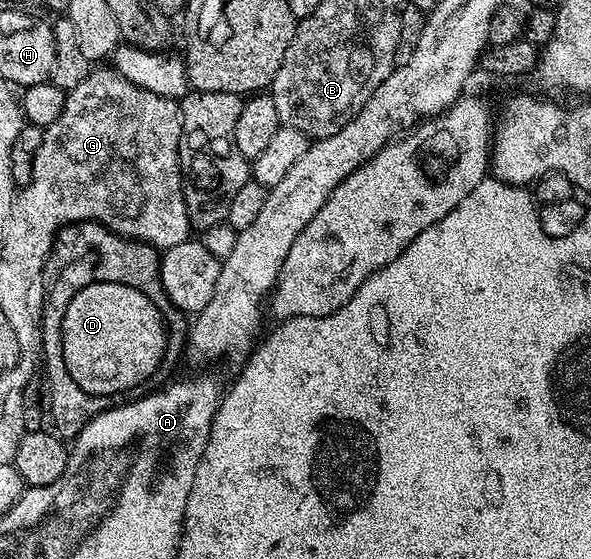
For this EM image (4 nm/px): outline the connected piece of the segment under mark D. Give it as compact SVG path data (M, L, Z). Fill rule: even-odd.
M88 283L82 293L74 299L69 314L66 314L66 358L69 358L69 368L73 371L73 377L87 390L117 390L140 381L156 366L157 359L164 358L165 342L166 325L162 312L151 299L143 296L143 292L127 288L127 284Z

